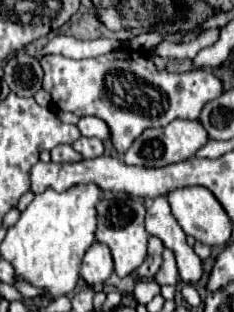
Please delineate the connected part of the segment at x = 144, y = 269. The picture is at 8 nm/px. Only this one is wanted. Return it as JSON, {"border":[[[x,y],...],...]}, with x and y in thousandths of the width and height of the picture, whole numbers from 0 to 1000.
{"border":[[[645,756],[645,763],[637,763],[637,808],[628,808],[628,827],[620,827],[620,840],[611,840],[560,885],[568,885],[577,897],[603,891],[603,885],[654,891],[654,885],[671,878],[688,840],[697,840],[697,776],[688,776],[679,763]]]}

